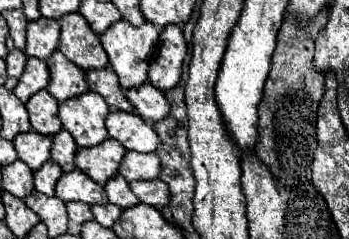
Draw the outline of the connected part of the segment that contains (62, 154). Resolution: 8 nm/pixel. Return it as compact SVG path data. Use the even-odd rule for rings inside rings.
M66 129L58 131L56 135L52 135L50 155L64 171L74 171L76 169L76 165L74 165L76 149L78 149L78 145L76 145L76 141L72 139L72 135Z

